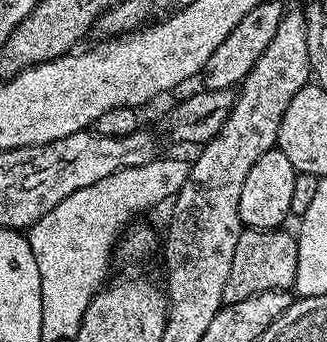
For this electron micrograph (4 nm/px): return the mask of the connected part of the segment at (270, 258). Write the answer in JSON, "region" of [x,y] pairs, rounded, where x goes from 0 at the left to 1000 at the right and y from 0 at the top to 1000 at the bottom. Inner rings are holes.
{"region":[[[878,667],[850,673],[746,670],[713,737],[713,775],[700,784],[700,819],[688,819],[685,886],[734,883],[768,860],[826,848],[887,851],[908,807],[908,725],[914,699]]]}

